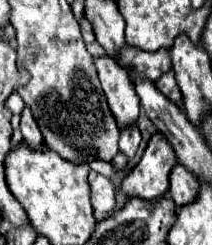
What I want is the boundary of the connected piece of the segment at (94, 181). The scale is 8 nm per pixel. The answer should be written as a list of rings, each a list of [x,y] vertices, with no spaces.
[[[95,171],[89,173],[89,185],[91,185],[91,199],[93,207],[101,213],[113,213],[115,209],[115,187],[113,183]]]

